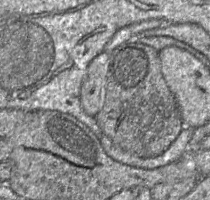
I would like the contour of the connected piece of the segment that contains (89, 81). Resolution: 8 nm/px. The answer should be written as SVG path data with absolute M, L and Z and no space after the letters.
M101 52L88 65L80 92L84 111L95 117L102 107L104 81L108 72L110 53Z

